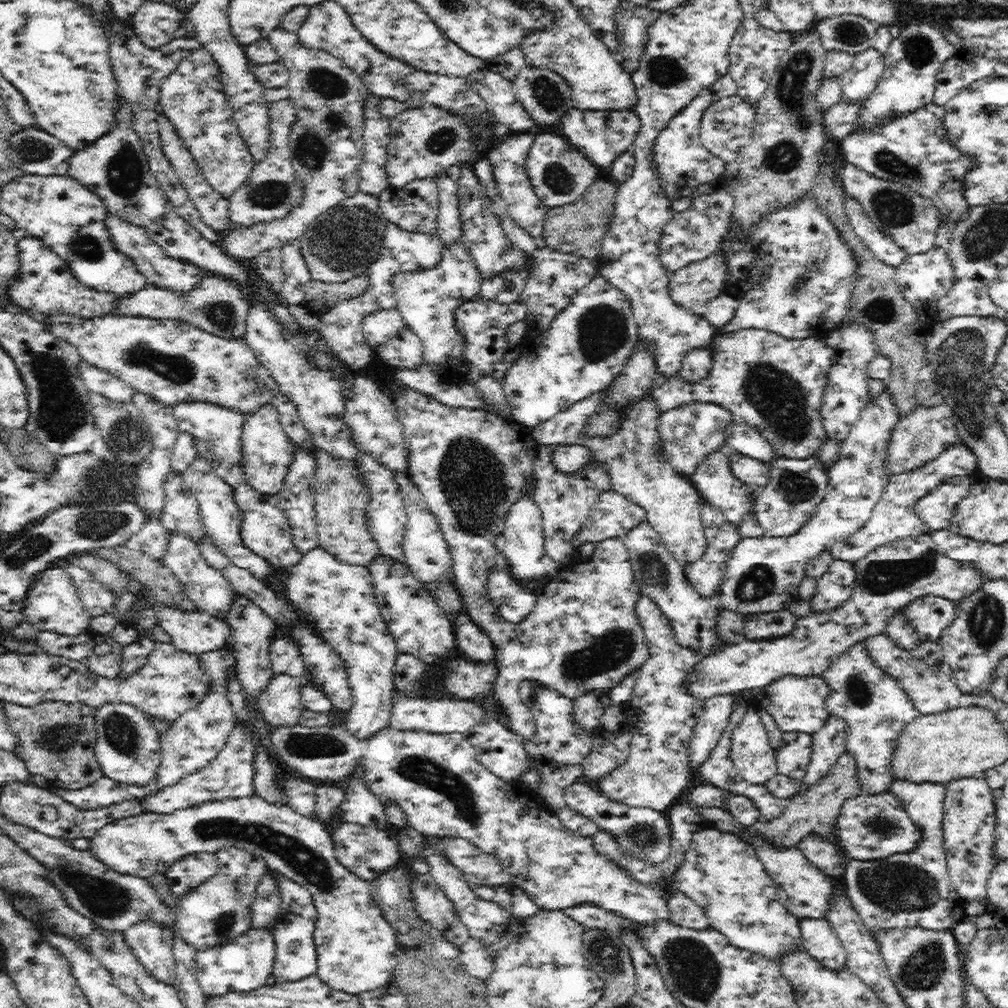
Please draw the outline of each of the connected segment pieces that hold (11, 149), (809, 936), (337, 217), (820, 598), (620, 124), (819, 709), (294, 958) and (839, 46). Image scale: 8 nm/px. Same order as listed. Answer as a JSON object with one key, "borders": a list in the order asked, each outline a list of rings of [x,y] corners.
{"borders":[[[[37,124],[22,126],[18,132],[10,134],[8,136],[8,148],[4,151],[4,154],[8,154],[10,163],[16,168],[20,168],[23,174],[38,176],[67,175],[69,160],[74,153],[62,140]]],[[[826,918],[802,920],[803,950],[834,973],[847,970],[848,953]]],[[[364,193],[341,200],[334,208],[317,216],[308,225],[306,232],[296,240],[308,264],[311,279],[320,283],[346,283],[356,276],[368,275],[370,266],[375,264],[381,254],[387,222],[380,210],[378,198]]],[[[833,558],[828,572],[817,579],[817,591],[811,600],[813,610],[834,608],[848,600],[855,580],[854,563]]],[[[572,109],[563,116],[561,135],[564,136],[576,149],[583,152],[603,170],[608,168],[622,152],[632,148],[638,136],[640,120],[635,111],[581,111]]],[[[793,675],[775,680],[773,684],[742,691],[739,696],[732,698],[732,704],[745,705],[747,710],[770,714],[782,733],[800,730],[814,734],[829,719],[824,706],[824,694],[824,682],[821,682],[820,677]]],[[[292,880],[282,881],[283,904],[278,919],[278,952],[275,962],[276,976],[287,977],[287,980],[296,982],[303,978],[316,975],[319,971],[319,948],[315,939],[316,927],[319,922],[319,909],[315,905],[315,897]]],[[[842,15],[819,20],[824,47],[854,57],[874,49],[878,27],[867,18]]]]}

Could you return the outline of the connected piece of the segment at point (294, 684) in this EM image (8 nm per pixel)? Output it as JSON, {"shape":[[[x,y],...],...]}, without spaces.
{"shape":[[[277,675],[259,698],[259,712],[269,729],[296,728],[298,716],[305,711],[300,686],[302,679]]]}

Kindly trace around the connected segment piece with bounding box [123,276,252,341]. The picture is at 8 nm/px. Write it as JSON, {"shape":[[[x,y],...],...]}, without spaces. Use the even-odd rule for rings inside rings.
{"shape":[[[217,276],[203,277],[195,288],[184,291],[149,286],[133,294],[123,305],[125,316],[178,320],[232,341],[245,340],[249,328],[248,316],[252,308],[238,285]]]}

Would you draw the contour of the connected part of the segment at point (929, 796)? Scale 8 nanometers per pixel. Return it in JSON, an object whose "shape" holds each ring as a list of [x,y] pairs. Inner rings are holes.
{"shape":[[[894,780],[889,793],[922,829],[924,840],[914,851],[895,854],[888,859],[870,862],[852,859],[841,877],[852,904],[870,929],[918,924],[924,928],[952,929],[958,922],[962,922],[965,916],[964,900],[952,882],[947,849],[944,848],[945,785]]]}

